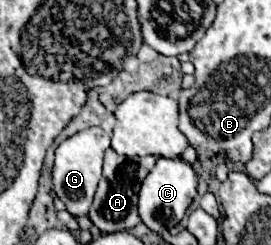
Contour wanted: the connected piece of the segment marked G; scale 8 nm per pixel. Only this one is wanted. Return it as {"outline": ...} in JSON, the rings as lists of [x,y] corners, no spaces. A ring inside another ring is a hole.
{"outline":[[[90,126],[74,136],[66,138],[56,148],[54,160],[54,192],[66,204],[66,210],[72,216],[84,216],[92,204],[98,180],[102,178],[102,156],[110,148],[110,134],[102,126]]]}

